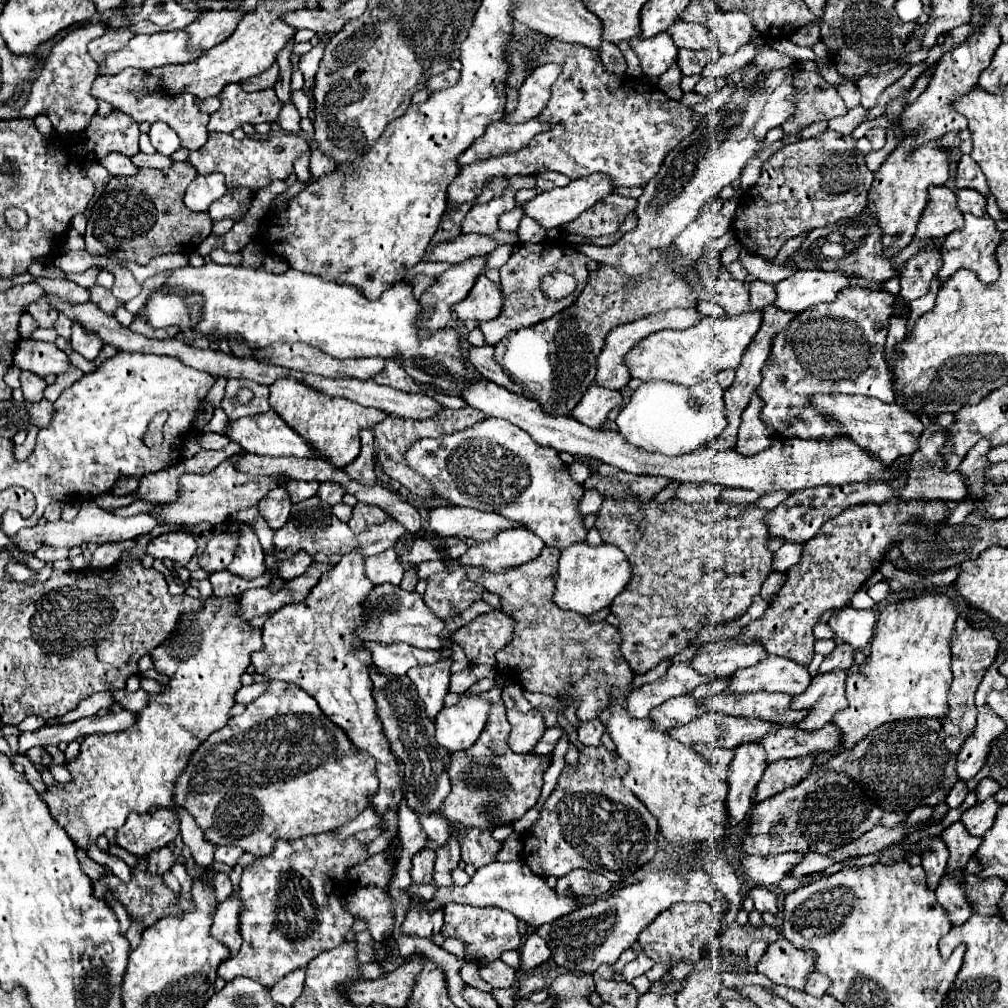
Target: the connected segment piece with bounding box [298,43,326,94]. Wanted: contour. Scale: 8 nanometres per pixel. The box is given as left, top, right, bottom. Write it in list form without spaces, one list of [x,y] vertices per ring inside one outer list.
[[[319,43],[308,53],[303,54],[300,62],[298,63],[298,68],[305,79],[305,85],[302,89],[306,94],[309,93],[309,90],[313,86],[314,76],[319,68],[319,63],[323,57],[325,47],[325,43]]]

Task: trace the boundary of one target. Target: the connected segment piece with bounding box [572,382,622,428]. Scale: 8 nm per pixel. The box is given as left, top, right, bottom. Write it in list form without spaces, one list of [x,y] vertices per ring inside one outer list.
[[[596,382],[588,386],[582,400],[572,410],[572,416],[578,422],[584,422],[586,426],[600,428],[606,420],[608,412],[622,404],[622,392],[620,390],[606,390],[604,386],[598,386]]]

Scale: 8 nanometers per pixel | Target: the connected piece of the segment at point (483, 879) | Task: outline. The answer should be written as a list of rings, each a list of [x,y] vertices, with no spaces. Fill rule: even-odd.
[[[492,862],[476,870],[474,878],[466,886],[442,886],[436,888],[432,900],[424,900],[422,908],[426,910],[442,910],[442,906],[458,902],[470,906],[498,906],[512,912],[518,920],[524,920],[528,926],[542,926],[558,920],[560,916],[572,912],[576,908],[574,898],[558,898],[552,888],[548,888],[544,878],[538,878],[524,862]]]

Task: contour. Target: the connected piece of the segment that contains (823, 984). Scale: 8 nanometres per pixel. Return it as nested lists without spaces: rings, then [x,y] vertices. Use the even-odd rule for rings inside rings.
[[[810,974],[810,980],[808,980],[808,986],[806,986],[806,992],[808,994],[814,994],[814,996],[824,996],[830,988],[830,980],[824,976],[824,974]]]

